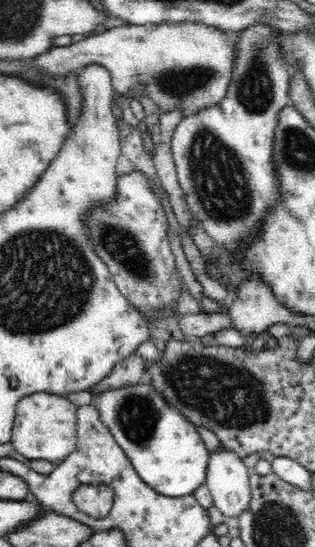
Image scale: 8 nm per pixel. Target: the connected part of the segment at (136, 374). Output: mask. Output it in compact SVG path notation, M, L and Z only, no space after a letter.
M134 352L118 362L112 372L103 381L94 385L90 391L102 392L106 388L122 388L145 381L148 364L142 355Z

